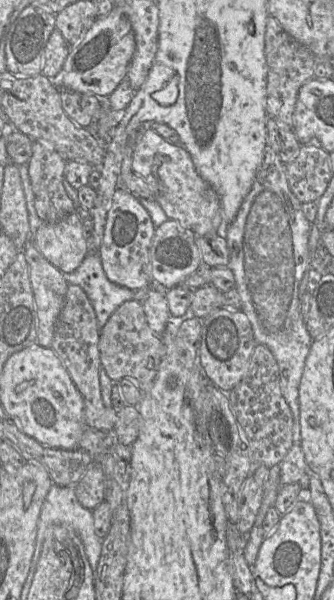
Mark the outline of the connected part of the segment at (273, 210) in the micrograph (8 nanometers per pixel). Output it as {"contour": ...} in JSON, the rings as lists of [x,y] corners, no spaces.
{"contour":[[[266,145],[263,161],[255,180],[225,232],[230,253],[227,267],[233,272],[235,289],[241,299],[240,310],[246,314],[251,323],[257,345],[265,345],[277,361],[281,393],[293,415],[293,443],[299,446],[301,446],[299,386],[313,342],[300,311],[299,286],[306,272],[310,270],[311,252],[308,239],[311,227],[312,222],[308,221],[303,214],[302,203],[289,187],[285,163],[271,147]]]}

